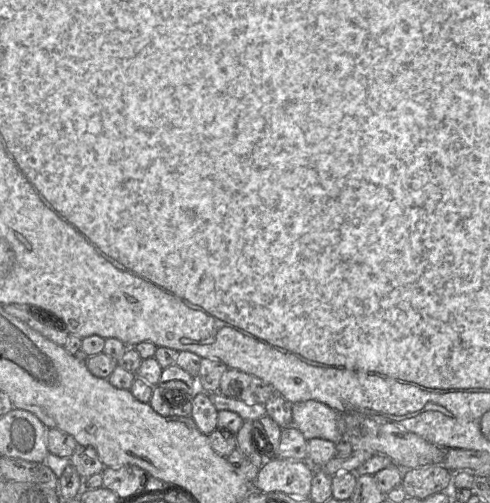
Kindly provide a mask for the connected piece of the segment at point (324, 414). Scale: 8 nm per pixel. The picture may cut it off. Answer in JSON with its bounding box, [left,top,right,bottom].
[292,400,345,444]

